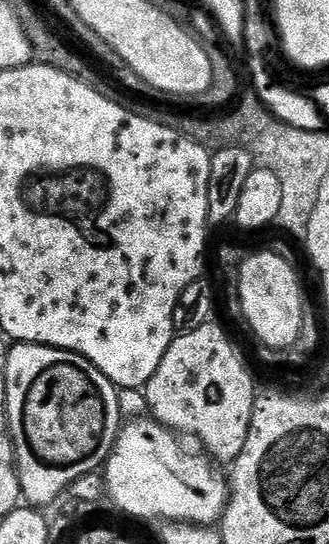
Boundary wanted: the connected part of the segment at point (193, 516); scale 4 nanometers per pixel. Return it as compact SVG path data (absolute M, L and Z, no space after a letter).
M153 417L127 422L104 464L105 494L126 515L172 523L214 525L221 520L230 497L228 479L205 454L186 451L177 434Z

